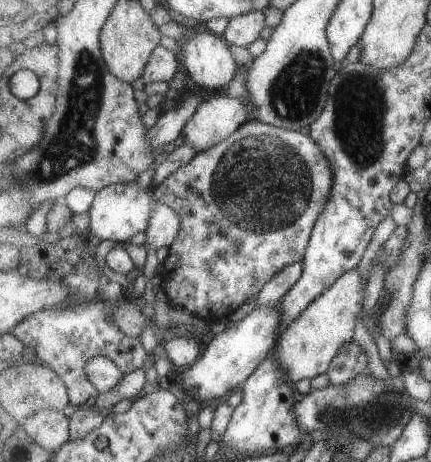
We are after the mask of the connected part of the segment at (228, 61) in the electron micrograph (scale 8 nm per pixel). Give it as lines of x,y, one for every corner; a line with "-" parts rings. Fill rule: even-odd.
194,27
187,31
181,59
196,85
209,91
224,91
236,76
238,64
223,35

